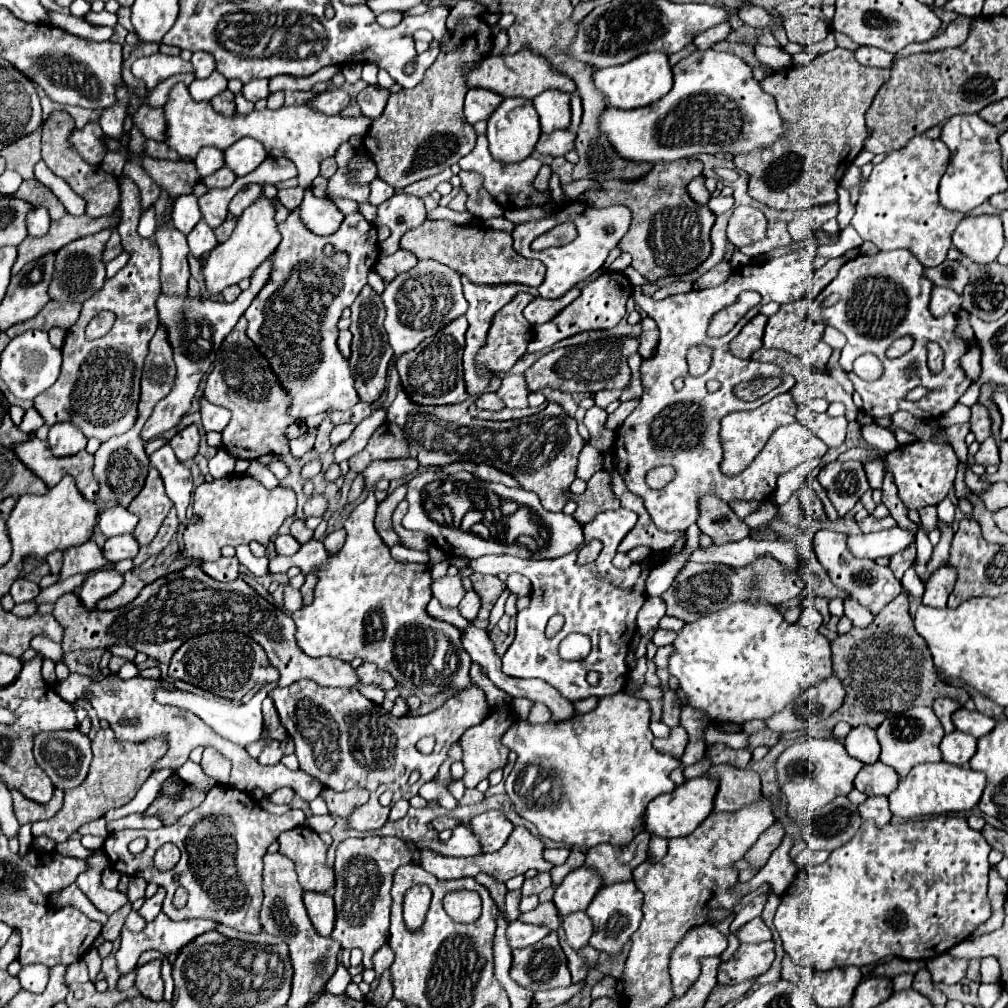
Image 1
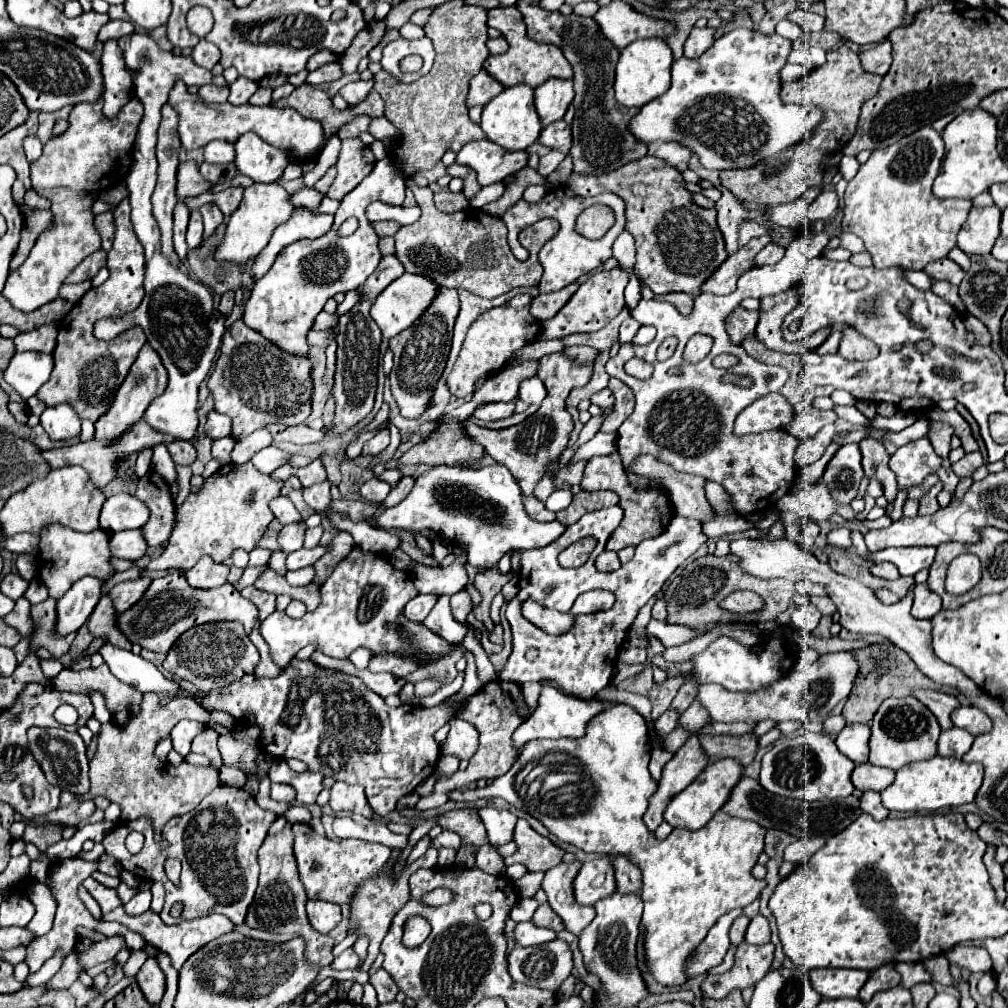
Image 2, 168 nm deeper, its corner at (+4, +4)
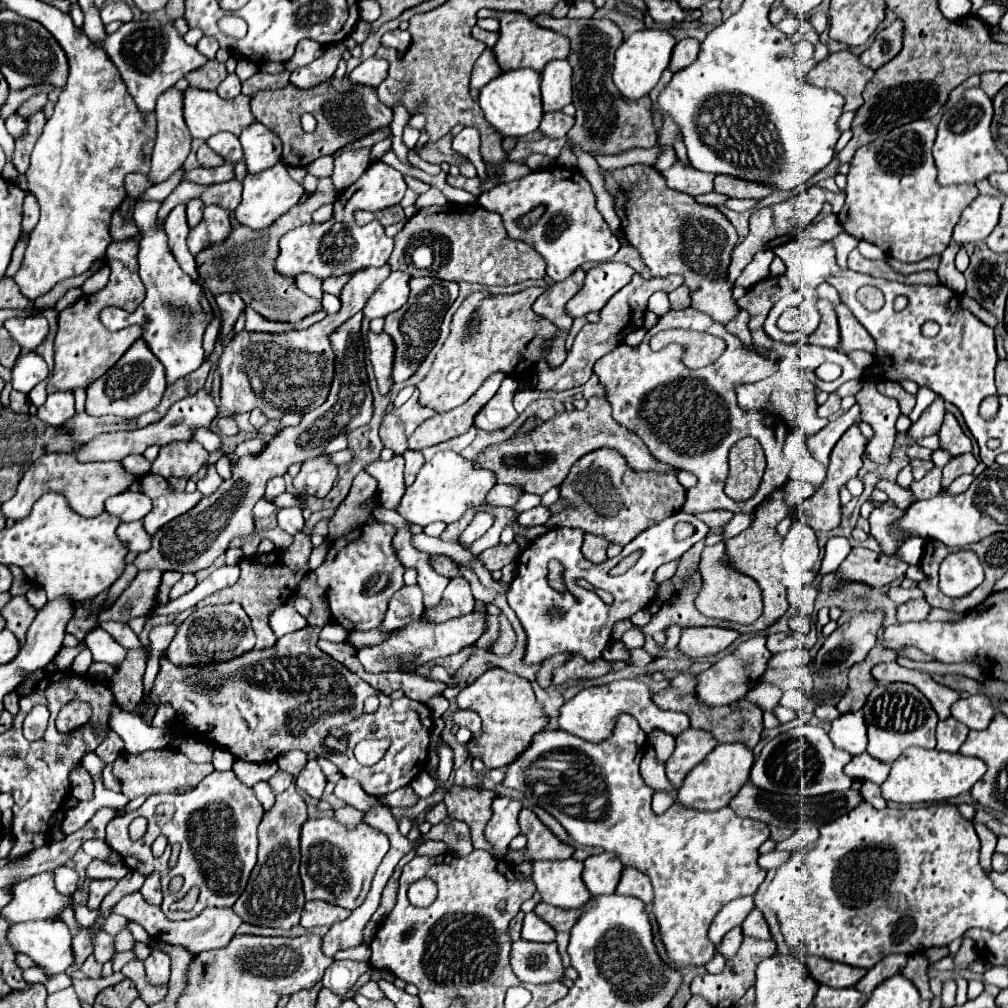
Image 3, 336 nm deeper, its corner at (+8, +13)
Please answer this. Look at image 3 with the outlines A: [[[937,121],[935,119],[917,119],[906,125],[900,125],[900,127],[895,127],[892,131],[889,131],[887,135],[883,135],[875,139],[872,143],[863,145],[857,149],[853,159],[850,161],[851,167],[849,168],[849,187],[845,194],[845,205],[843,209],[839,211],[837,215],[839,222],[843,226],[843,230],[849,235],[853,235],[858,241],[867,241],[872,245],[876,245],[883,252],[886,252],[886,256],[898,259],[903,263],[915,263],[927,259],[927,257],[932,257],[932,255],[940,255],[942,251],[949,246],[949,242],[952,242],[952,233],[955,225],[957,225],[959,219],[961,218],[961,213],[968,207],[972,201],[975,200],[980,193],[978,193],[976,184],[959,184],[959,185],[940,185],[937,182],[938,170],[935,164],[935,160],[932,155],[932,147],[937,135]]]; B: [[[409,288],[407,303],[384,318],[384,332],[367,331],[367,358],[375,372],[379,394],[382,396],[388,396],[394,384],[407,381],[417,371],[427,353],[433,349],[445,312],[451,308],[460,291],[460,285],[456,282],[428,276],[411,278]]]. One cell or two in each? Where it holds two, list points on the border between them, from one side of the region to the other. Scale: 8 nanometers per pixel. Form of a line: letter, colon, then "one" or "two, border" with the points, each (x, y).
A: one
B: two, border (384, 332), (391, 338), (394, 345), (391, 367), (391, 380), (394, 383)

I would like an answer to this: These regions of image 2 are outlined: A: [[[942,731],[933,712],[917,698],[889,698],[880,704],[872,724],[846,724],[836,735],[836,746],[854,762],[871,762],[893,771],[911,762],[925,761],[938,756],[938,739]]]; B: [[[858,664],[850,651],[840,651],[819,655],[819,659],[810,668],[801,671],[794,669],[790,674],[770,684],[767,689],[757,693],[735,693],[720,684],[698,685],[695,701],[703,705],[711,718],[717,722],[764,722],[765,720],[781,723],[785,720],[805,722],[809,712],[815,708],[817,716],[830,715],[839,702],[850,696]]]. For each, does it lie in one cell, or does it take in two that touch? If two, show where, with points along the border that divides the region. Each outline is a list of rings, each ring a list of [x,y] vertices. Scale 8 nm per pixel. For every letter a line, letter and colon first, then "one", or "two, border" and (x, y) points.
A: two, border (870, 725), (869, 743), (868, 760)
B: one

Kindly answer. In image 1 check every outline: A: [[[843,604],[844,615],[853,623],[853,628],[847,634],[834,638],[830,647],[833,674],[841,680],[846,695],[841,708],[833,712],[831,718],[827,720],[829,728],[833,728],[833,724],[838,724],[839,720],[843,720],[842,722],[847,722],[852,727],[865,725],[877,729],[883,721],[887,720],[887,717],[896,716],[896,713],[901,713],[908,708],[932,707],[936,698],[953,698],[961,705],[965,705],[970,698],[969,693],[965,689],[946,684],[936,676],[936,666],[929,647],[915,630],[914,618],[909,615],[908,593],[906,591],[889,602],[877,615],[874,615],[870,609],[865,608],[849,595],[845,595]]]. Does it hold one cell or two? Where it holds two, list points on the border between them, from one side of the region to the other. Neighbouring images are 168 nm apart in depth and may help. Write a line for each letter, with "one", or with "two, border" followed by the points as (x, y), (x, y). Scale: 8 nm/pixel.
A: two, border (876, 615), (867, 627), (853, 627)

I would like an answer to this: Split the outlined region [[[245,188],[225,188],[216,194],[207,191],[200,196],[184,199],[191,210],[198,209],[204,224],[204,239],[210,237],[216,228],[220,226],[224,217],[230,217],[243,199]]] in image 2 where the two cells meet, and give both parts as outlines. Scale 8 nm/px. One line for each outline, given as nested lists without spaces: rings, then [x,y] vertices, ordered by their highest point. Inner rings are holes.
[[[235,186],[235,188],[225,188],[216,194],[207,191],[200,196],[184,199],[185,203],[191,210],[199,209],[203,204],[214,203],[220,209],[224,217],[230,217],[243,199],[245,188],[242,186]]]
[[[214,203],[203,204],[202,207],[199,207],[198,212],[200,212],[204,224],[204,239],[207,239],[222,224],[224,215]]]

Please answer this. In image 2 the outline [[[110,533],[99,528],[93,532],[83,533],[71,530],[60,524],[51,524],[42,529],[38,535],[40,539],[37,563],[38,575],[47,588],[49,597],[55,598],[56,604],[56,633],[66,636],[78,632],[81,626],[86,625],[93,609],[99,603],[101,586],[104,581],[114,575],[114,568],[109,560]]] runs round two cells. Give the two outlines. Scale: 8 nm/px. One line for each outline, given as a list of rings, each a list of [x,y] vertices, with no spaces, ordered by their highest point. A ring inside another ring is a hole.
[[[51,524],[42,529],[38,535],[40,550],[36,561],[39,565],[40,580],[49,588],[49,597],[59,600],[71,589],[73,583],[85,576],[94,576],[101,581],[113,576],[115,571],[109,562],[112,557],[109,537],[110,533],[101,528],[83,533],[60,524]]]
[[[85,576],[73,583],[70,590],[56,604],[56,633],[66,636],[86,625],[99,603],[104,581]]]

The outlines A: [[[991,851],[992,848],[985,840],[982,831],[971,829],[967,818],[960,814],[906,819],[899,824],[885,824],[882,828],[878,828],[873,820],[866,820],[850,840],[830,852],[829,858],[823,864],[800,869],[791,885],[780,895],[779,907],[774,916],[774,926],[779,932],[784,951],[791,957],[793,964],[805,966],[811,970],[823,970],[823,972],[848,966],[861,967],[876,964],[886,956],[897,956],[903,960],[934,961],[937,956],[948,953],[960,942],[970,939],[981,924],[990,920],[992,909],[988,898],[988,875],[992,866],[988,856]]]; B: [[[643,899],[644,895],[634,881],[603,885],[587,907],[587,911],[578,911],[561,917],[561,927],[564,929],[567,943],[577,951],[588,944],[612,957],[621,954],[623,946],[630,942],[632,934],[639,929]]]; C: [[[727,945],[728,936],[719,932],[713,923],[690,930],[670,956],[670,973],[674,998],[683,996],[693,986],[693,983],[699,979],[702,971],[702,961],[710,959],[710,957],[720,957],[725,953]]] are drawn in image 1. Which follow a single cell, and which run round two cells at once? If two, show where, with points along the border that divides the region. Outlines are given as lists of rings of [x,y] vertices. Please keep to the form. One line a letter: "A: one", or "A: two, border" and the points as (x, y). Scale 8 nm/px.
A: one
B: two, border (586, 911), (585, 913), (591, 920), (593, 927), (588, 943)
C: one

